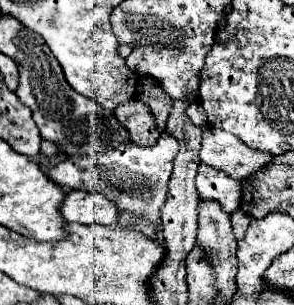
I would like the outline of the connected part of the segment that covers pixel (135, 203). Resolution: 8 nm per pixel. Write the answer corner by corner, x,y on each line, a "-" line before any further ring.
163,131
157,145
137,147
137,145
119,145
111,153
99,153
99,157
69,157
67,161
53,167
47,175
55,183
67,189
87,189
99,191
109,201
117,205
119,211
135,213
149,221
159,221
159,209
167,195
167,181
171,177
173,159
179,153
179,141

